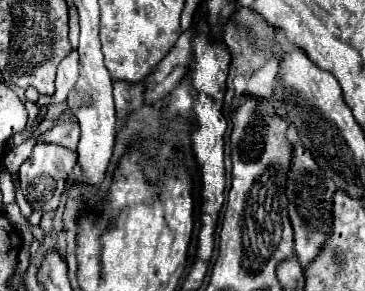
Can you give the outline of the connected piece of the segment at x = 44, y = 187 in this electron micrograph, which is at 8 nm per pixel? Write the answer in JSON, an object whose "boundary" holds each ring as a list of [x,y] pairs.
{"boundary":[[[36,144],[32,150],[32,156],[20,166],[20,188],[22,194],[26,196],[26,200],[30,202],[30,206],[34,210],[40,212],[50,212],[56,210],[60,196],[64,192],[66,180],[72,174],[72,168],[76,164],[76,152],[72,150],[64,150],[62,146],[54,146],[54,144]]]}

